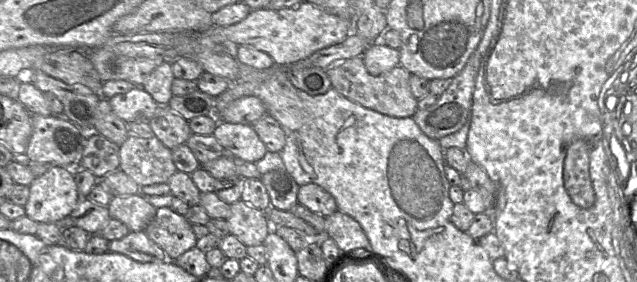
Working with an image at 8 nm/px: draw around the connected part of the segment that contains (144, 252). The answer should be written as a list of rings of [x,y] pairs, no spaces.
[[[130,231],[119,240],[109,241],[108,251],[123,254],[140,263],[168,260],[166,253],[144,231]]]

